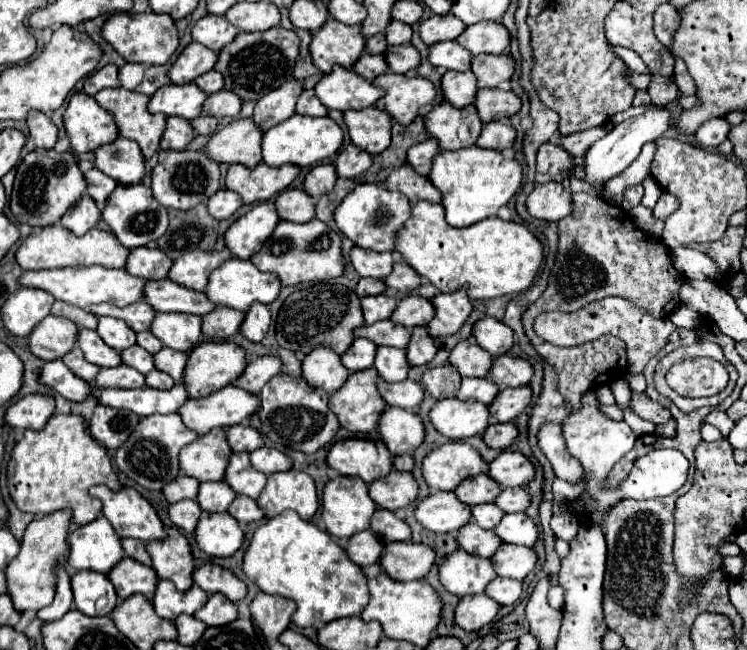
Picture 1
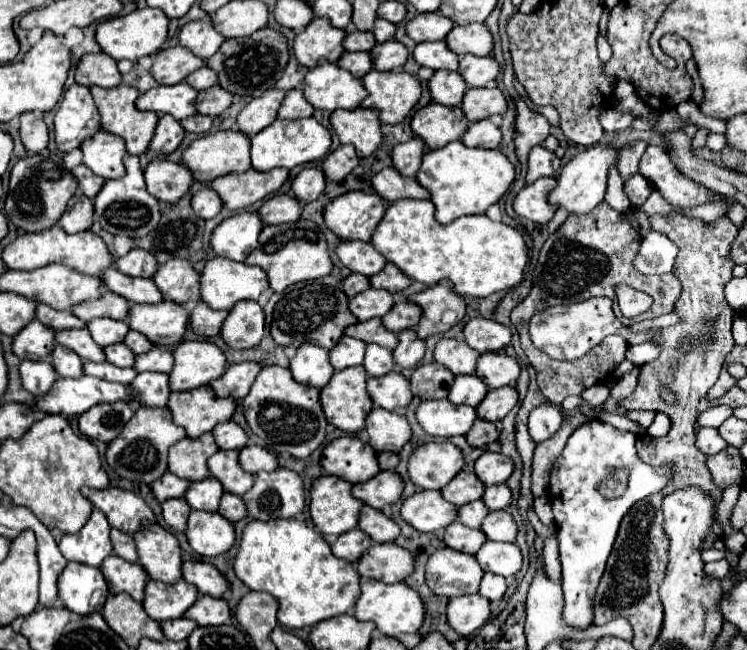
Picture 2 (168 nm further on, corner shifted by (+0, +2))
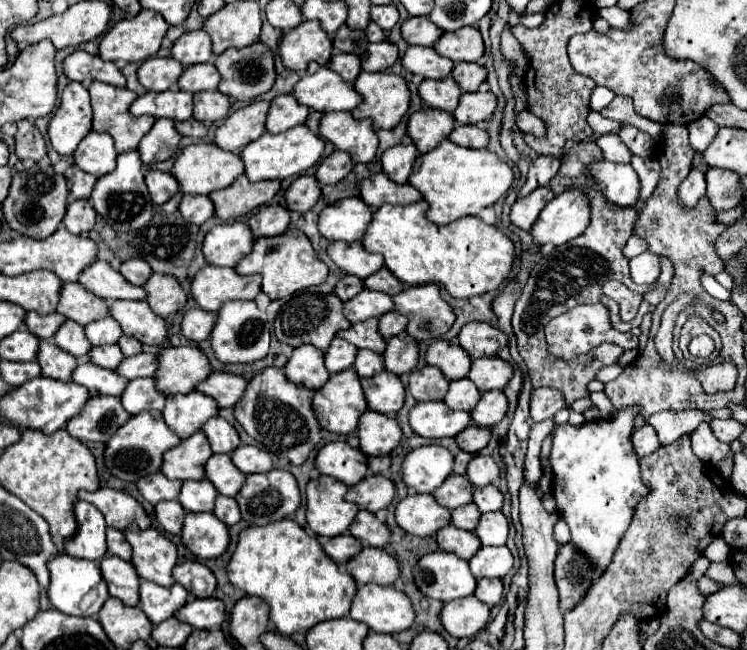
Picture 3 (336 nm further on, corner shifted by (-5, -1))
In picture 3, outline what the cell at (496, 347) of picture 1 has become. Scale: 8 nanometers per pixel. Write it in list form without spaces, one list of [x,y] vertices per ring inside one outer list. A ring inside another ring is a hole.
[[[467,323],[459,333],[459,345],[471,357],[493,357],[507,347],[509,337],[489,323]]]

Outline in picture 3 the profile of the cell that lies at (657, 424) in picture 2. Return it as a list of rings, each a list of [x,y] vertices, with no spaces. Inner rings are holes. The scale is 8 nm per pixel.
[[[661,411],[649,417],[651,427],[655,427],[661,445],[669,445],[677,441],[683,433],[693,433],[699,423],[709,423],[713,417],[707,411]]]

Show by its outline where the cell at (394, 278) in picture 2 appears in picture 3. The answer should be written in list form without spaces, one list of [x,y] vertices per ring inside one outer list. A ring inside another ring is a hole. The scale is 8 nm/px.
[[[381,267],[377,273],[373,273],[371,277],[365,279],[365,288],[374,291],[383,291],[387,295],[395,295],[395,293],[401,293],[405,287],[403,283],[387,269],[387,267]]]

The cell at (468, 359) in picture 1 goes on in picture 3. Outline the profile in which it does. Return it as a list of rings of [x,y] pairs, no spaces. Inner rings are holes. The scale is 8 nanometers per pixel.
[[[441,339],[431,343],[431,347],[427,349],[427,355],[425,355],[425,361],[429,365],[439,367],[441,373],[449,381],[467,377],[467,373],[471,369],[471,355],[467,351],[463,351],[461,345],[441,341]]]

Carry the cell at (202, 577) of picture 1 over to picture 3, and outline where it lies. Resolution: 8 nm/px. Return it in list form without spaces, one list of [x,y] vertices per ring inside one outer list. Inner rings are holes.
[[[185,561],[173,569],[173,577],[195,597],[211,597],[217,589],[217,579],[203,563]]]

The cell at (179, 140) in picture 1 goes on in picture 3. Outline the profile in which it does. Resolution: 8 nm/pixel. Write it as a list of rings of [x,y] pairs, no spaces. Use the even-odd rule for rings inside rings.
[[[157,119],[153,129],[139,143],[137,151],[145,165],[157,163],[157,161],[167,161],[169,157],[173,157],[177,153],[179,141],[181,141],[181,135],[175,129],[175,121]]]

